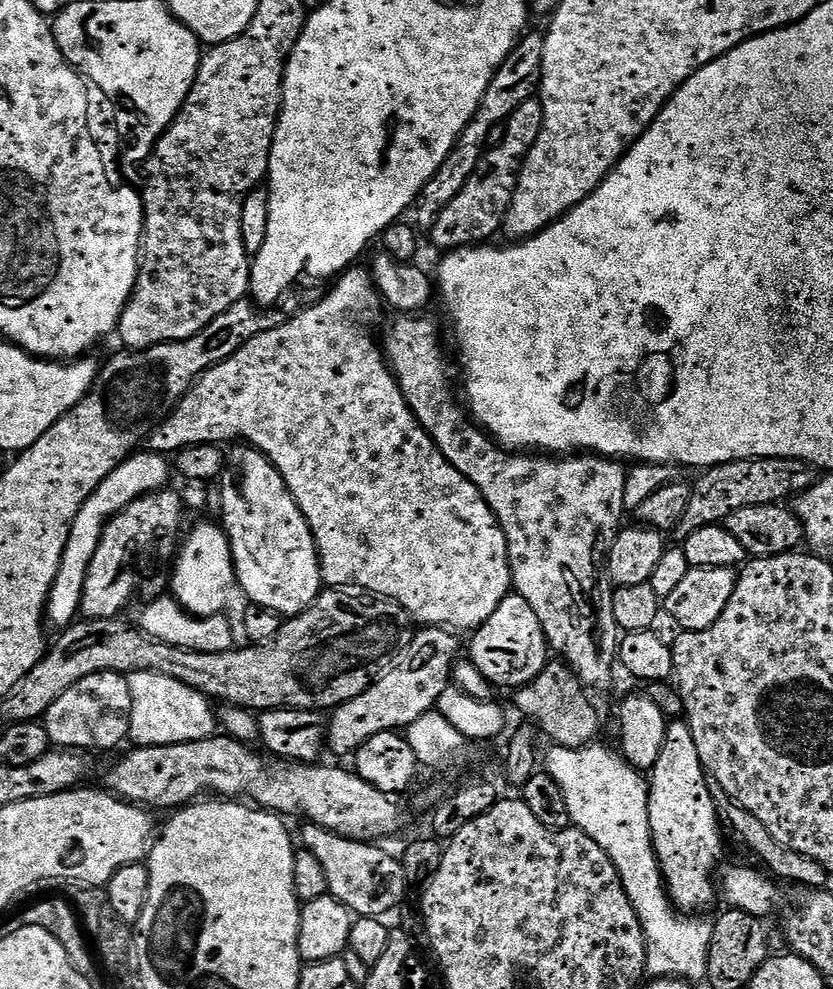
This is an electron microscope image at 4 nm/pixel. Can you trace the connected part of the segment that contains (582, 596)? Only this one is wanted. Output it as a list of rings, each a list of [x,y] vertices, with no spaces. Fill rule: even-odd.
[[[404,314],[392,324],[392,329],[388,332],[388,344],[386,343],[386,359],[391,367],[393,376],[400,384],[402,394],[406,398],[406,402],[410,406],[410,410],[418,418],[418,422],[430,434],[430,438],[438,446],[438,450],[442,450],[442,454],[453,464],[466,479],[475,486],[482,494],[482,498],[490,506],[490,510],[496,516],[496,521],[502,526],[502,530],[508,539],[508,553],[510,554],[510,566],[512,567],[512,587],[515,595],[526,598],[526,602],[530,602],[530,607],[534,609],[534,614],[538,614],[538,622],[542,622],[542,630],[544,636],[548,640],[548,647],[553,653],[556,652],[561,661],[572,669],[573,674],[580,679],[580,683],[585,689],[592,688],[608,688],[612,684],[612,664],[617,663],[618,649],[622,639],[620,628],[614,622],[614,602],[612,601],[612,593],[614,585],[608,579],[608,570],[606,567],[606,557],[608,551],[614,546],[616,536],[622,531],[622,523],[620,519],[626,515],[624,506],[624,495],[626,494],[626,478],[628,472],[625,465],[619,460],[605,458],[595,454],[568,454],[563,458],[553,458],[548,454],[517,454],[515,451],[502,448],[485,429],[470,419],[469,413],[466,411],[465,405],[456,401],[456,392],[458,396],[458,388],[452,385],[452,368],[448,365],[448,356],[444,353],[444,344],[440,341],[440,328],[432,320],[427,320],[424,314]]]

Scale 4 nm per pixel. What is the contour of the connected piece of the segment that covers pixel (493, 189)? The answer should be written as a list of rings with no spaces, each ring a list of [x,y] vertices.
[[[533,98],[522,102],[518,110],[506,121],[503,129],[504,141],[495,148],[489,147],[480,160],[476,175],[462,186],[458,198],[431,225],[432,240],[443,250],[457,248],[471,248],[483,245],[497,231],[504,227],[504,220],[512,209],[516,197],[516,187],[520,184],[520,174],[524,166],[524,159],[538,142],[540,131],[544,125],[544,108],[539,99]]]

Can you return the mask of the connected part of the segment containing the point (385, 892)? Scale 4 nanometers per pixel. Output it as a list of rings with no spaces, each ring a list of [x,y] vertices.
[[[305,823],[304,828],[304,844],[303,851],[314,854],[314,858],[318,858],[322,871],[326,874],[326,882],[330,895],[338,898],[338,902],[342,902],[357,917],[374,916],[377,918],[387,917],[387,912],[391,908],[396,908],[404,900],[404,895],[410,889],[410,878],[406,874],[403,863],[399,859],[396,860],[388,852],[383,852],[383,847],[377,846],[372,842],[363,840],[347,840],[346,837],[340,836],[337,832],[326,830],[321,824]]]

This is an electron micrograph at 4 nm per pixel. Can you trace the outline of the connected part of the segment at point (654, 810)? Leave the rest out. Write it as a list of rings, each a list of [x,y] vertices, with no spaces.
[[[673,719],[666,730],[662,754],[658,754],[658,762],[650,770],[648,813],[664,887],[668,889],[669,900],[684,914],[703,913],[700,912],[703,908],[718,900],[714,877],[718,872],[716,863],[724,856],[724,836],[720,833],[722,817],[716,811],[708,781],[687,719]]]

